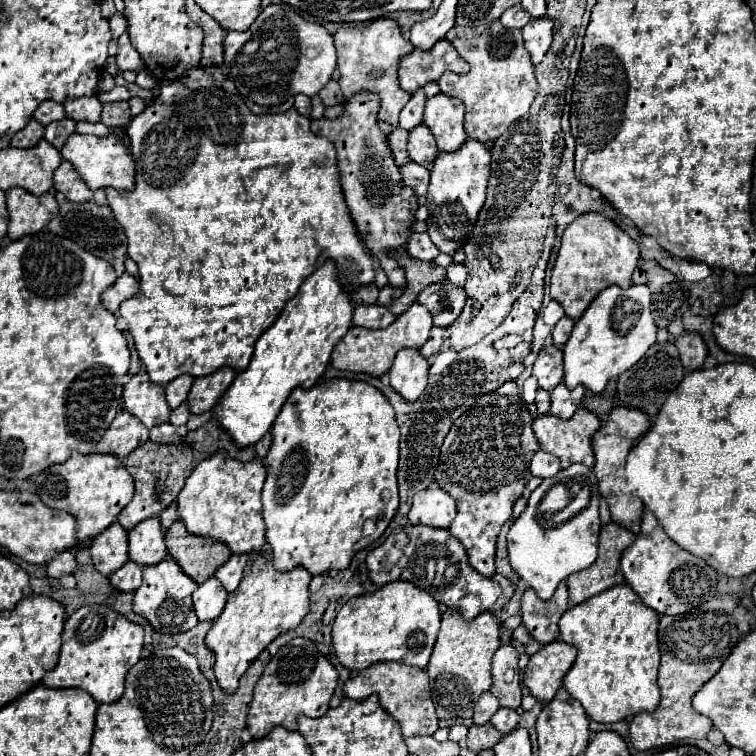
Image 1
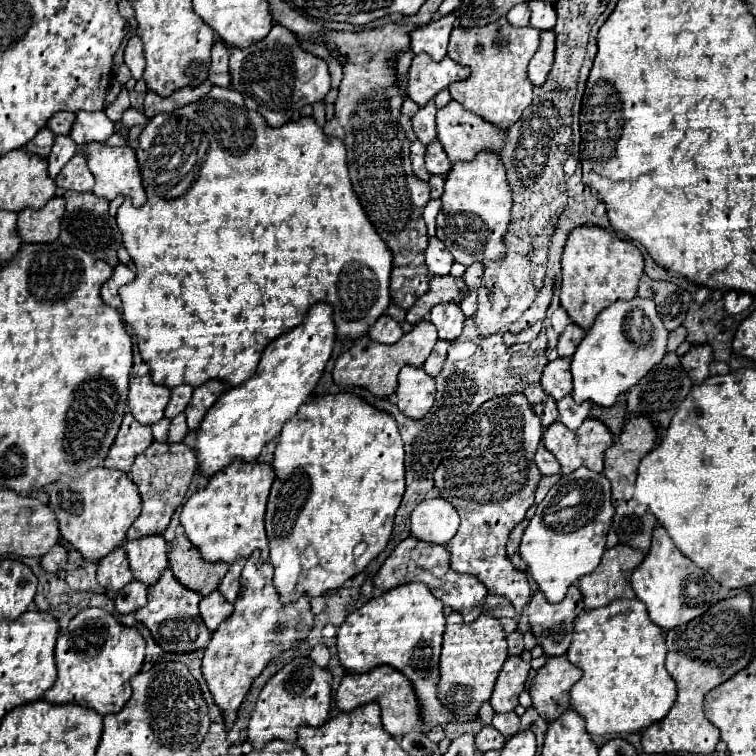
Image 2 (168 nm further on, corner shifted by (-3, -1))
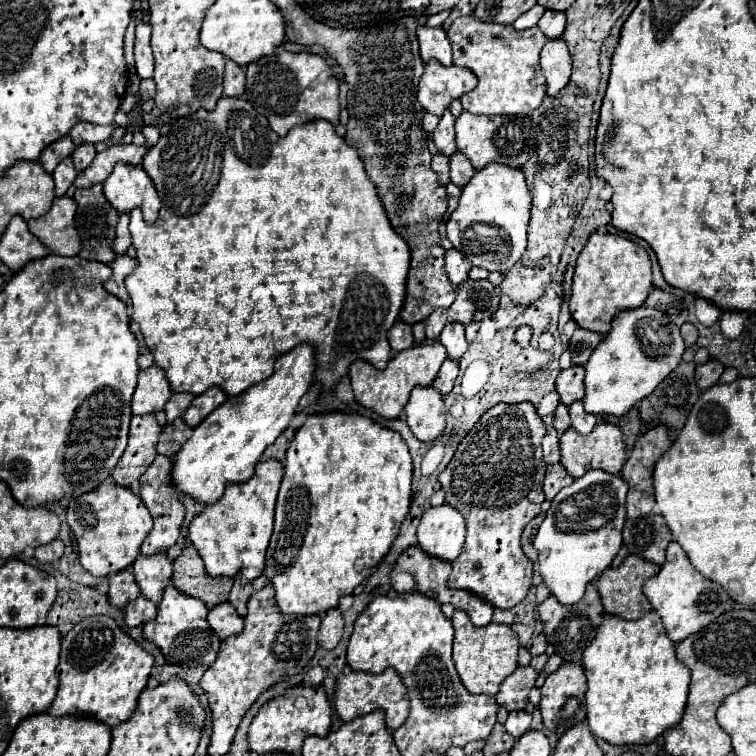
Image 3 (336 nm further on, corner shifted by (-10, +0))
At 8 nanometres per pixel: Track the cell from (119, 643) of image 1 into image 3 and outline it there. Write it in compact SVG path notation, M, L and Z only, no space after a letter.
M108 615L86 617L84 621L76 623L68 631L68 635L62 639L62 655L60 655L60 665L58 665L60 687L58 687L58 695L52 701L48 713L54 717L92 715L92 717L104 721L106 725L116 727L118 723L126 721L134 713L138 697L150 677L152 665L154 665L154 657L148 651L144 651L130 635L126 635L112 617L108 617Z

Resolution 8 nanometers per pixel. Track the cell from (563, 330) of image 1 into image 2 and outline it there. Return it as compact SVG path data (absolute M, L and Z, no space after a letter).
M569 324L565 328L565 332L559 336L559 344L557 344L559 356L561 358L573 356L575 350L577 350L577 346L579 346L579 342L583 340L583 336L585 336L585 330L583 328L579 328L577 324Z

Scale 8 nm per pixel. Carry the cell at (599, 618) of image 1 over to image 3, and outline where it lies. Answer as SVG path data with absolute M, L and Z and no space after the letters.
M648 611L638 619L624 619L618 615L604 613L602 625L596 631L596 637L586 647L582 655L584 671L588 677L586 691L586 721L594 737L604 739L612 745L636 745L652 743L664 729L676 725L682 719L684 705L688 699L690 671L674 655L674 641L668 639L666 629L656 611Z

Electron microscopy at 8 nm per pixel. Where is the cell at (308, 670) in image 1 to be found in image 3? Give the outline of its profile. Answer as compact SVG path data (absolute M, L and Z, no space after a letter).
M296 685L286 689L284 695L274 697L268 701L268 705L262 705L254 721L248 729L248 745L258 755L272 753L272 751L284 751L284 753L300 753L302 741L308 735L328 735L332 723L332 707L328 701L328 695L322 685L308 687L308 685Z

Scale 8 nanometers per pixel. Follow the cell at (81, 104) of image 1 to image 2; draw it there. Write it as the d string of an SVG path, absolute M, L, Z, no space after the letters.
M79 112L71 138L77 146L85 146L89 142L103 144L113 132L113 122L105 116L105 112Z

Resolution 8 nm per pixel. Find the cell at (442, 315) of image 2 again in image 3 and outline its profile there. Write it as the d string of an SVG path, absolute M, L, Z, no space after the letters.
M450 323L446 325L446 329L442 329L440 333L440 343L446 347L448 357L452 359L460 359L468 347L468 341L464 337L464 325L462 323Z

